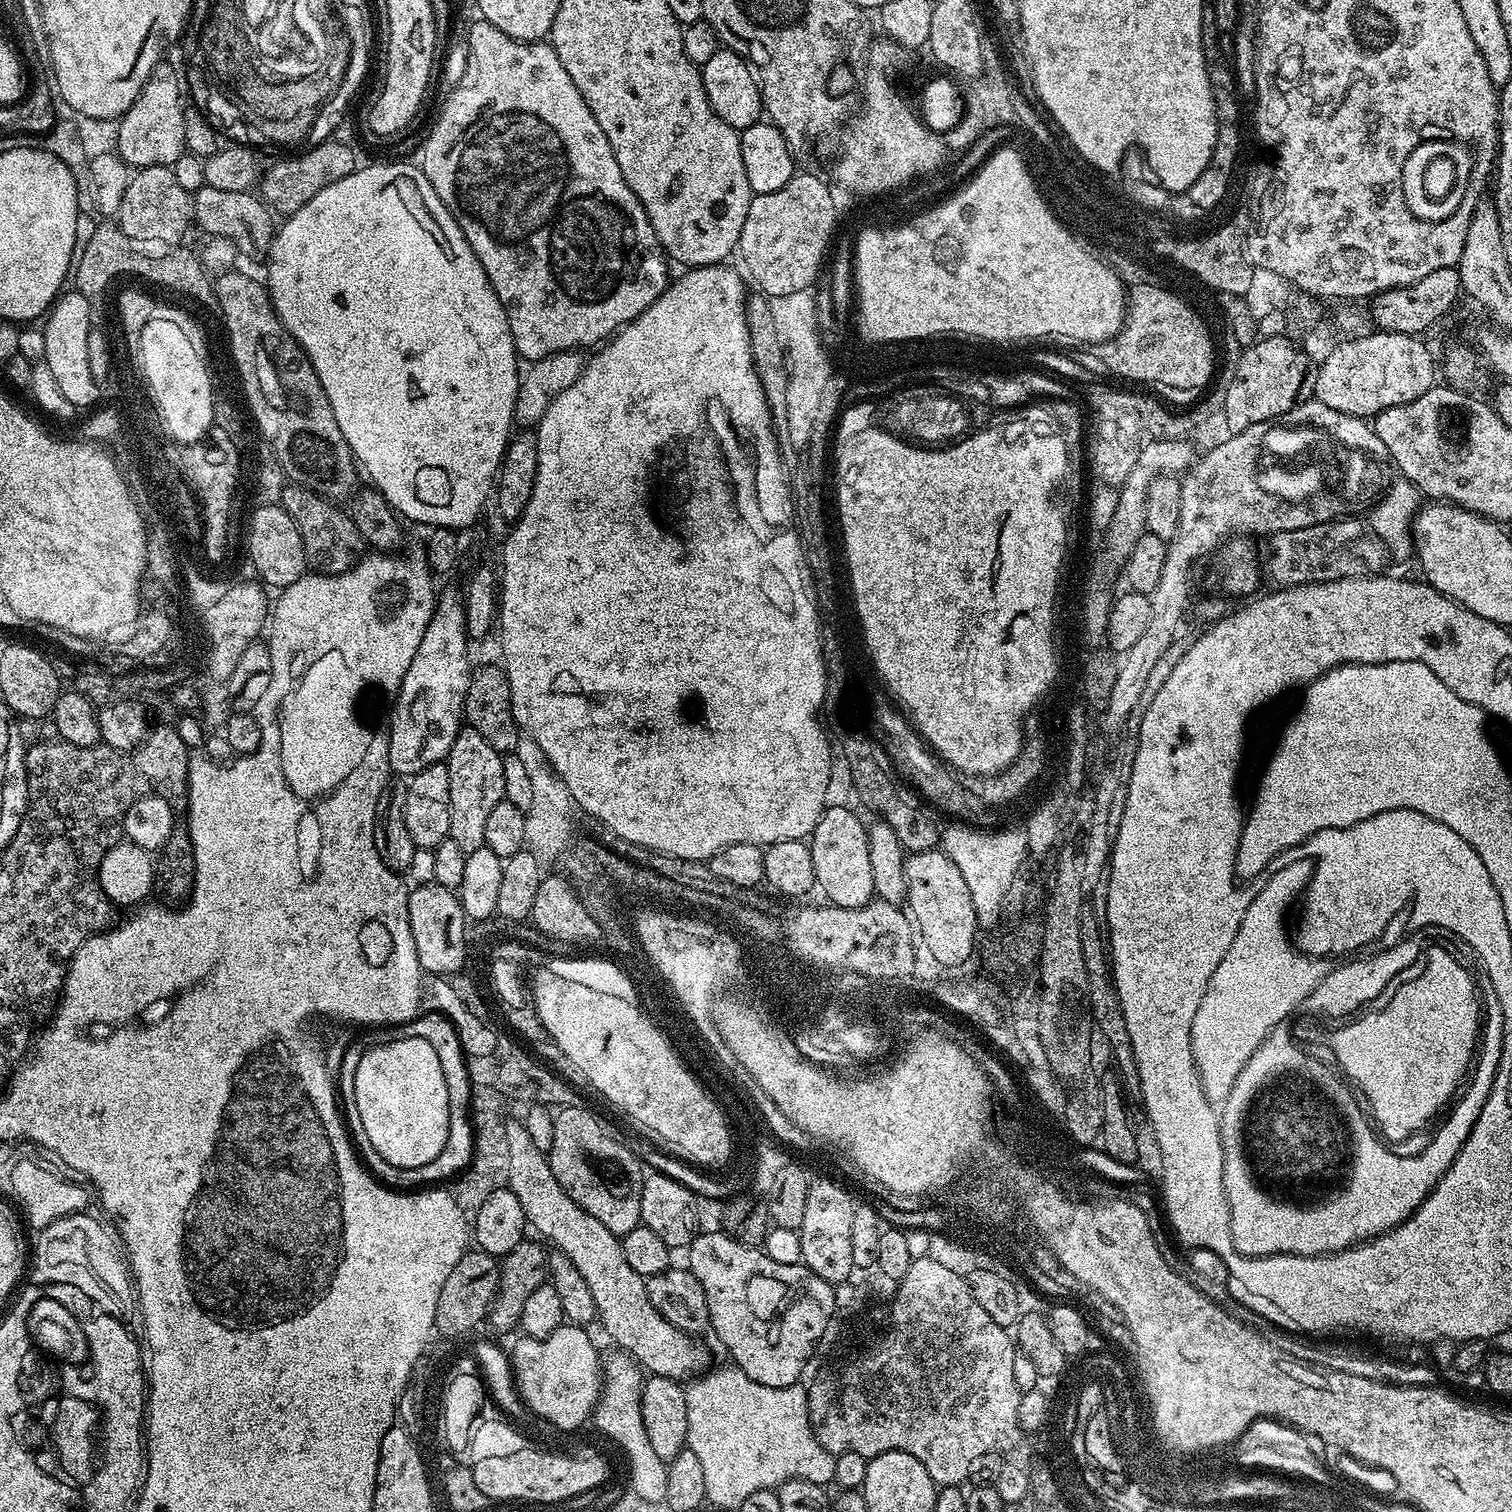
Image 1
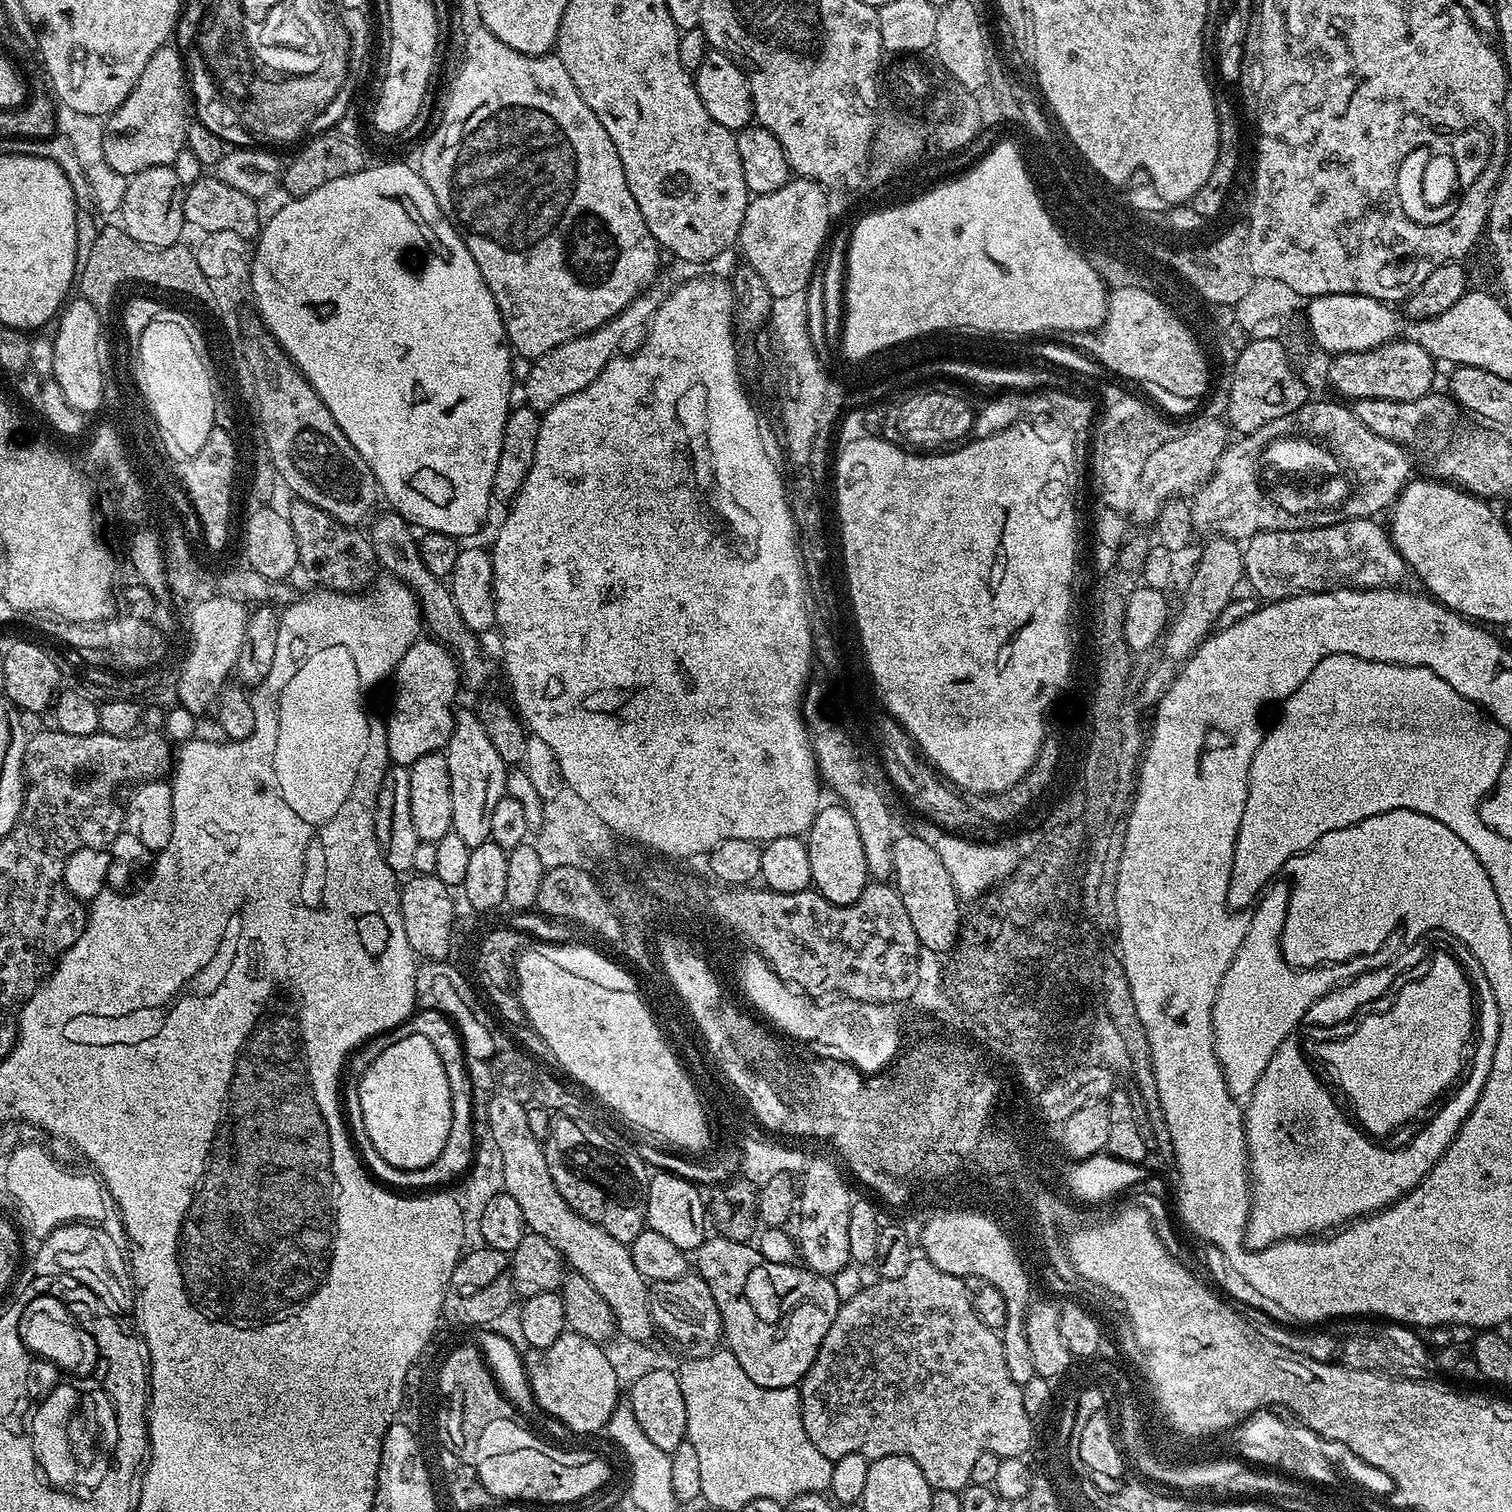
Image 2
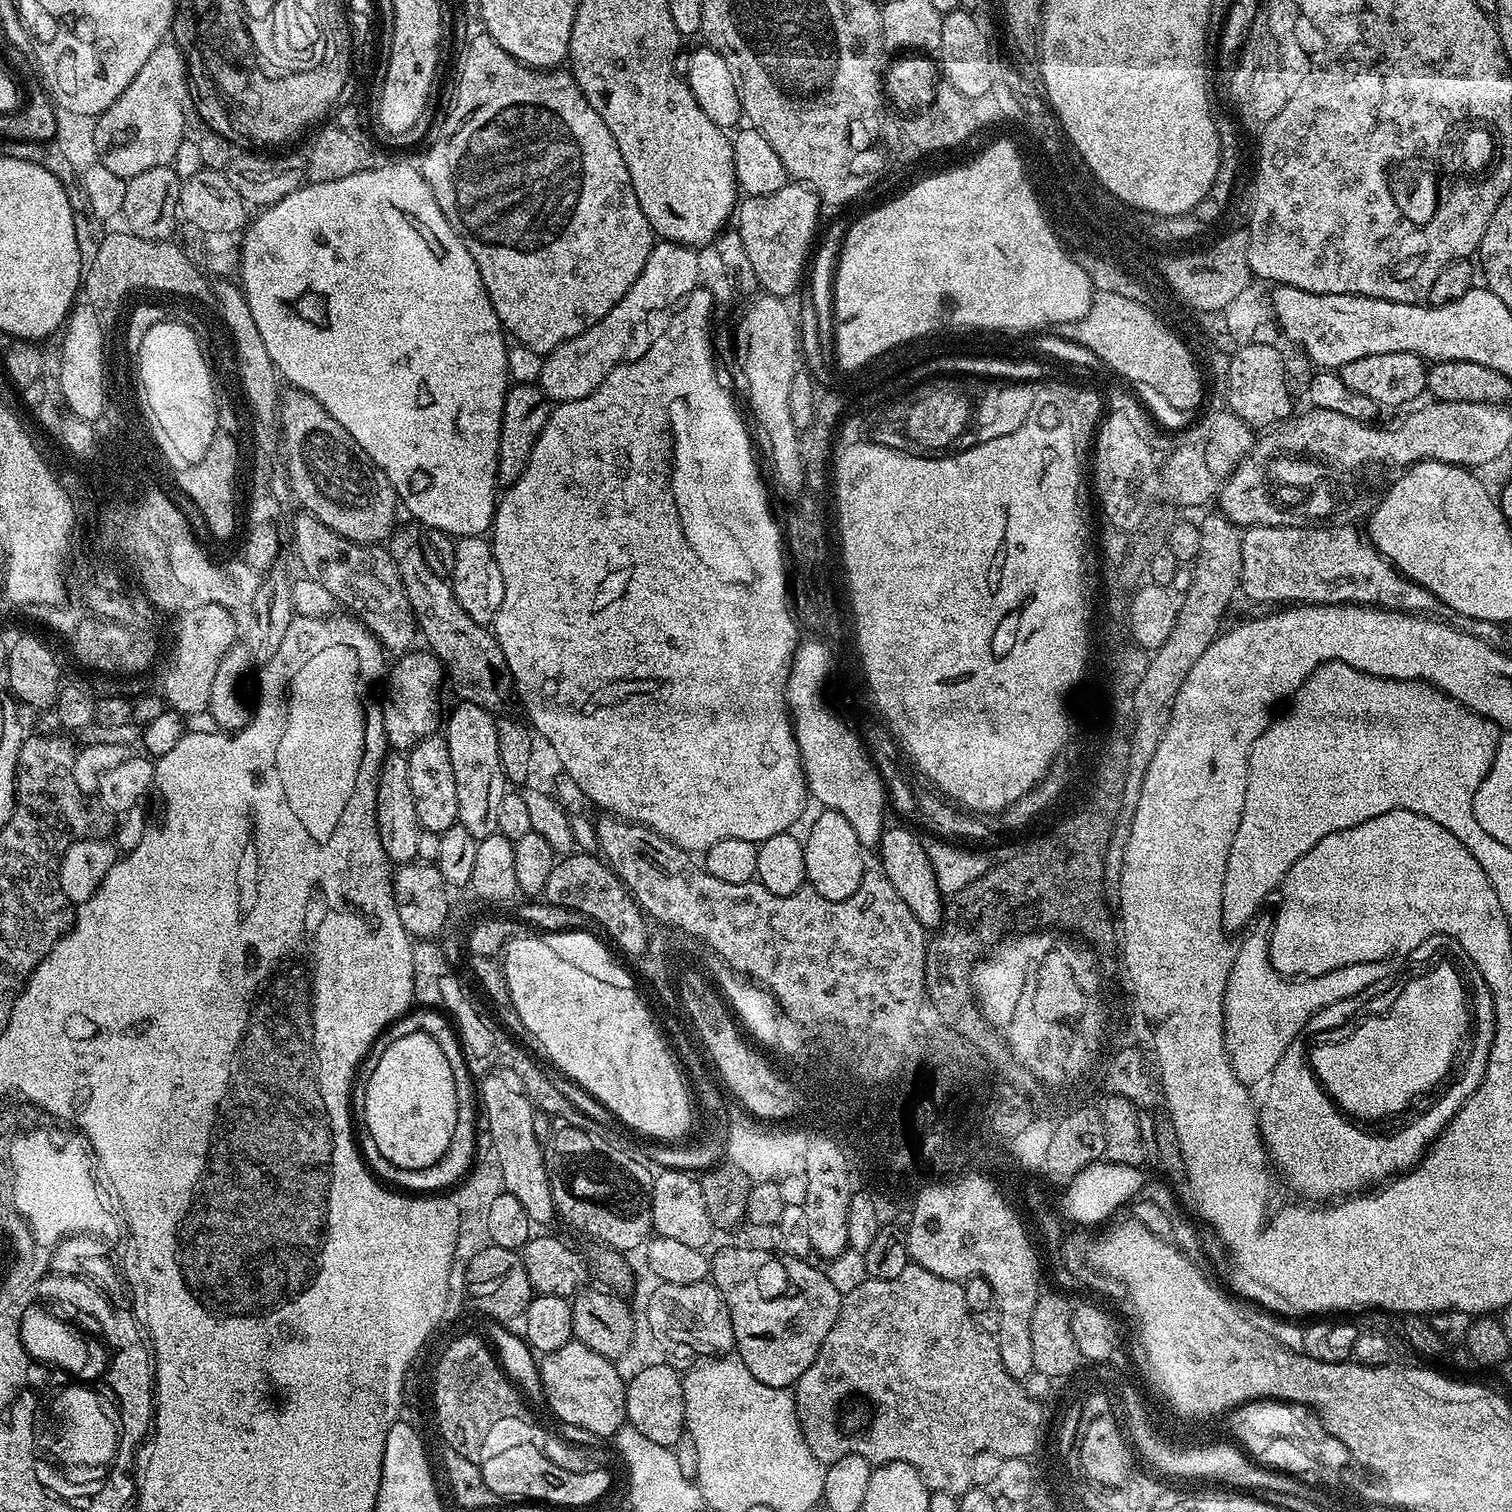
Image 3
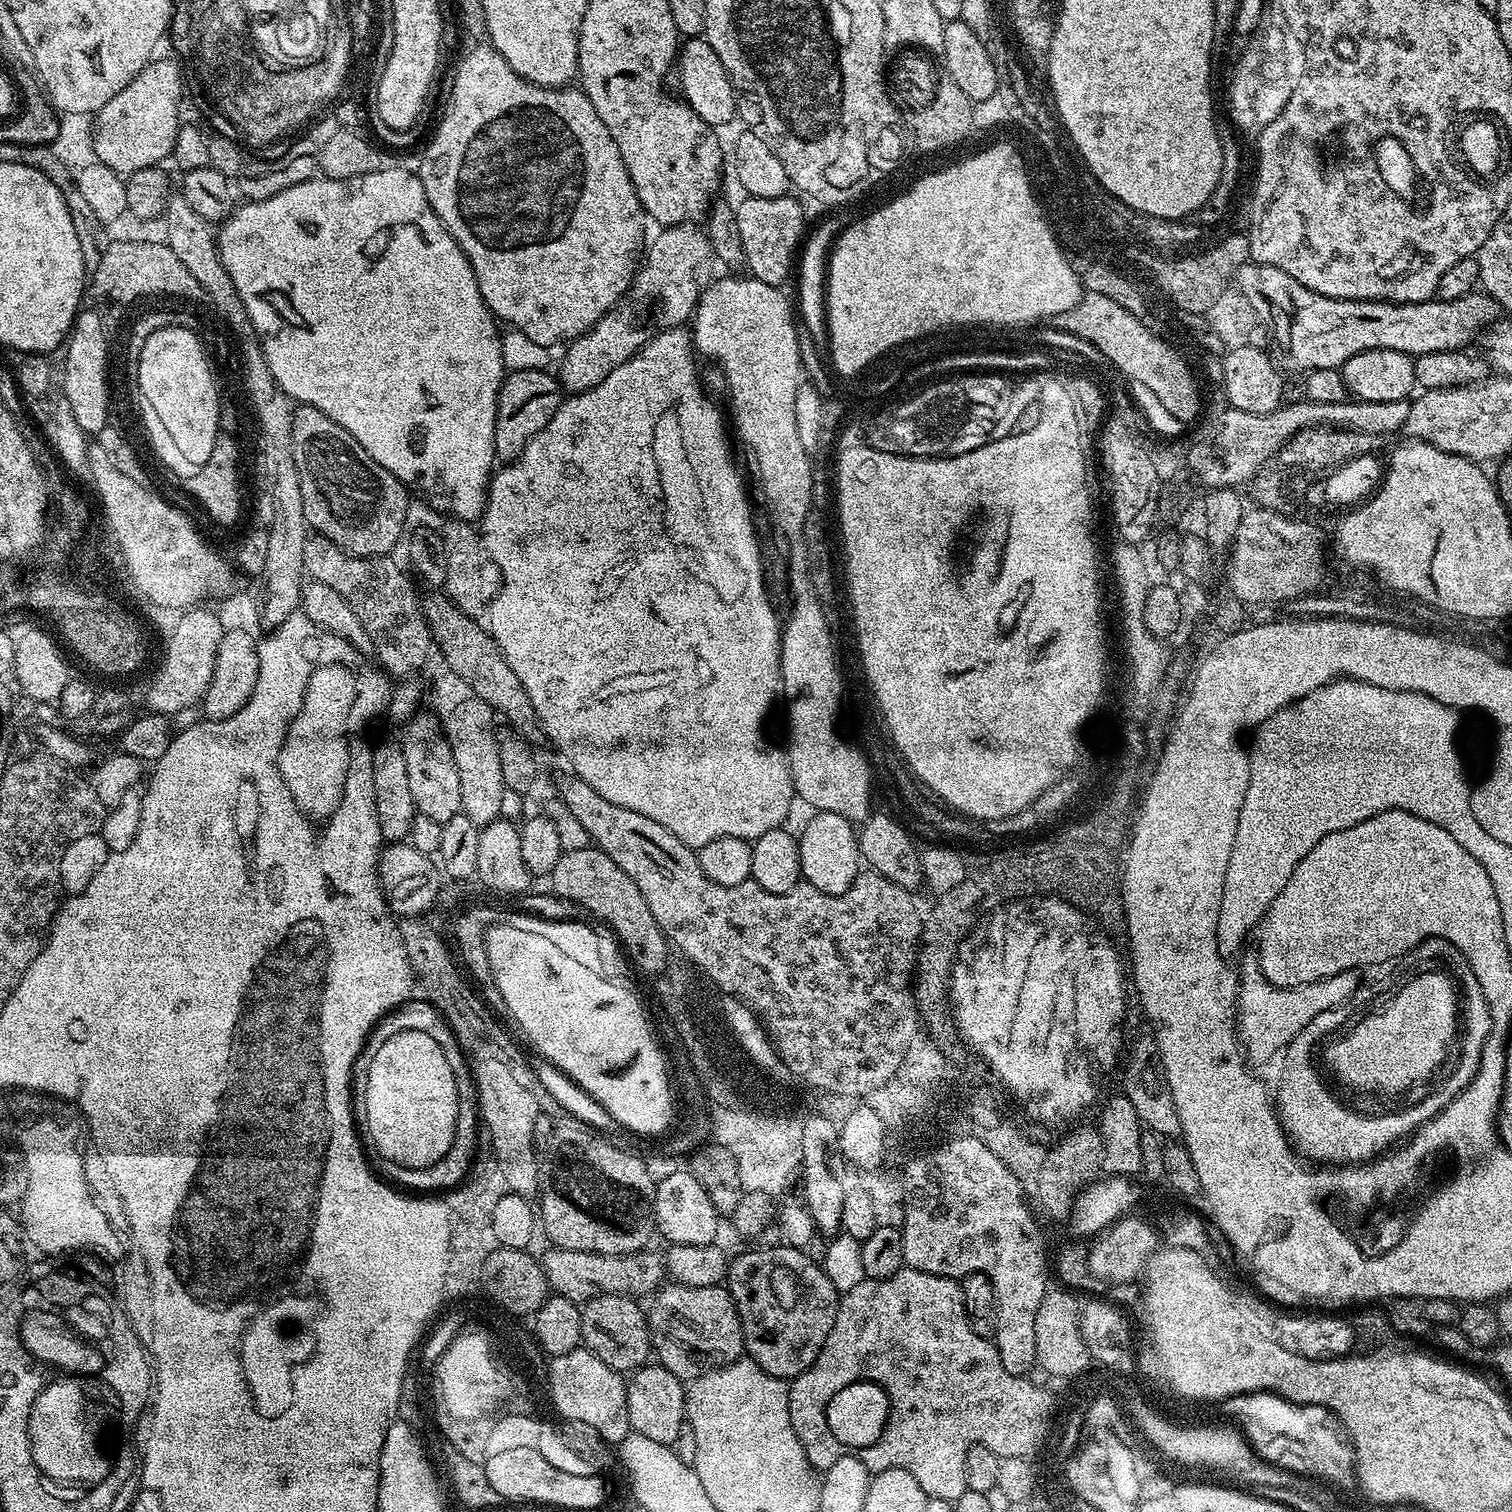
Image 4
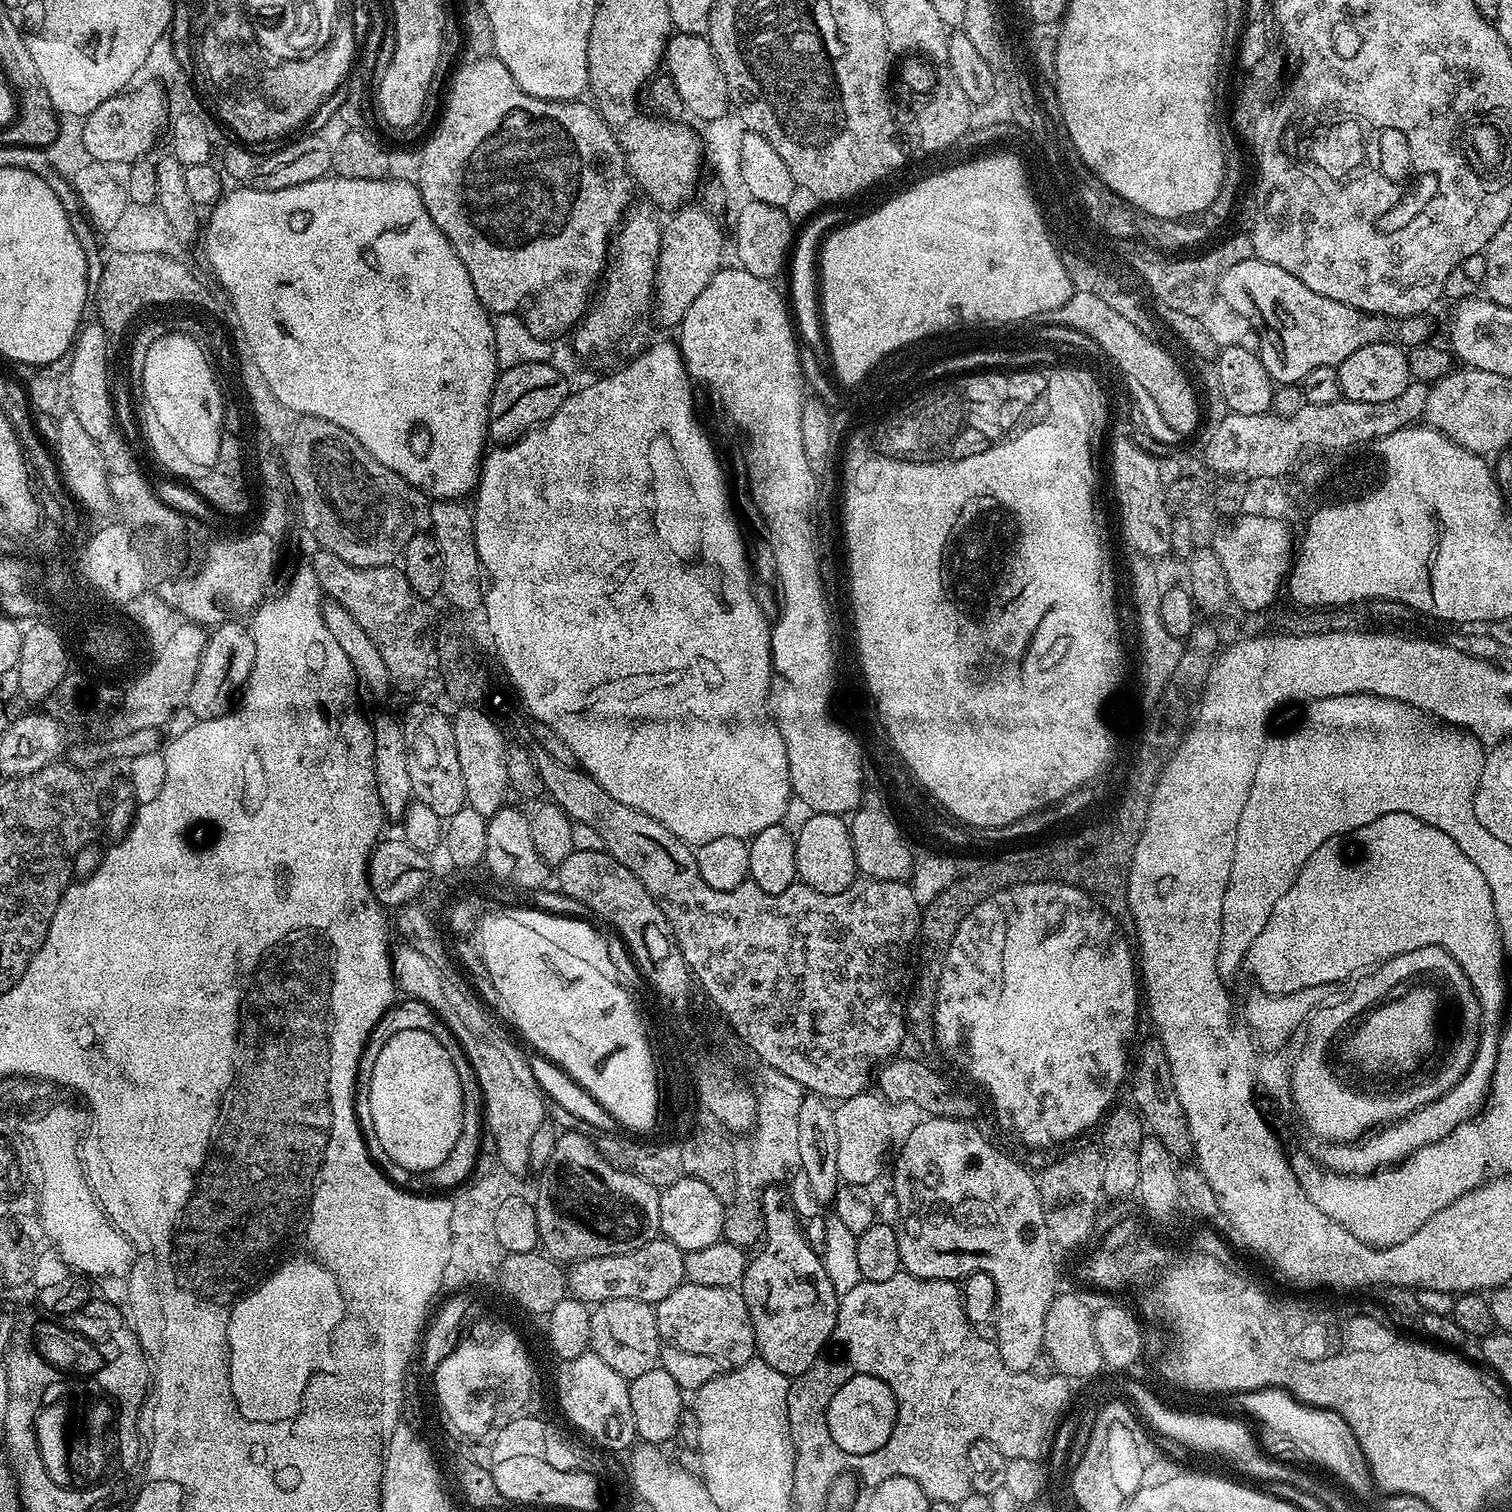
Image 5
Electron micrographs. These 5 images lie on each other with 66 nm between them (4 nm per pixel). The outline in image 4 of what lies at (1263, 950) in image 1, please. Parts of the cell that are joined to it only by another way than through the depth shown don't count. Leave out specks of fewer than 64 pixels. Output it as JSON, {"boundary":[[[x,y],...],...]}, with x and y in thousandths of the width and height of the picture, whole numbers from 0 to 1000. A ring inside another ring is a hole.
{"boundary":[[[829,635],[824,636],[819,640],[817,664],[815,667],[815,683],[823,683],[827,694],[831,698],[837,698],[852,688],[854,683],[863,681],[872,671],[885,667],[897,658],[901,648],[899,642],[894,641],[880,645],[880,647],[858,653],[843,652],[835,644],[834,638]]]}

